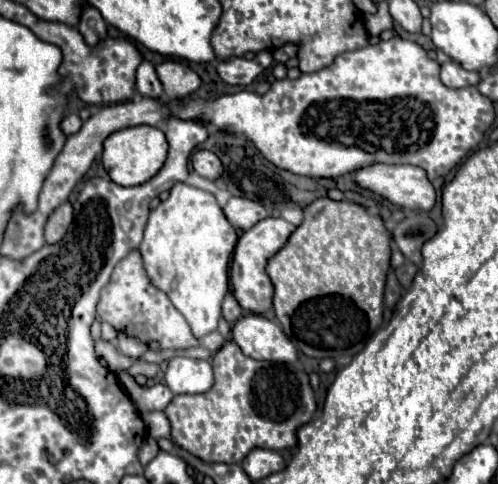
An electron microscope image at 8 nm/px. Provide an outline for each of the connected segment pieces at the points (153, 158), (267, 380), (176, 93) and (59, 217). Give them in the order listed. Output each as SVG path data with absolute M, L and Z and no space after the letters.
M152 125L126 127L112 133L104 141L102 165L114 183L124 185L124 187L134 187L152 179L162 169L166 161L166 151L168 151L168 143L166 143L164 133L158 127L152 127Z
M226 341L212 357L214 385L202 395L174 395L166 407L172 441L206 463L242 463L256 447L292 449L296 429L316 411L314 391L306 371L286 363L246 357L234 341Z
M168 59L160 65L156 65L156 73L164 85L164 93L166 93L168 101L182 99L200 87L200 77L196 75L196 71L192 71L182 61Z
M66 201L58 209L54 209L54 213L48 217L46 241L48 243L58 243L64 237L70 223L72 223L72 205Z

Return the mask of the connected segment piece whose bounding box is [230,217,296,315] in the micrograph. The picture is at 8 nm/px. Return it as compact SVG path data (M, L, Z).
M266 217L260 223L256 223L252 229L244 231L242 237L238 239L232 265L230 265L230 281L234 287L234 297L238 299L242 309L262 315L272 307L274 289L272 289L270 277L266 275L266 263L268 263L268 257L274 257L286 245L288 237L292 235L292 229L296 229L296 225L282 221L280 217Z

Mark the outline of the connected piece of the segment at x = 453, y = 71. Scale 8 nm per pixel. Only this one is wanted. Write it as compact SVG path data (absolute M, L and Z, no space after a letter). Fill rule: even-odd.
M446 61L442 65L442 73L440 79L446 87L452 89L460 89L460 87L470 87L470 85L478 85L480 81L480 73L476 71L468 71L462 65L456 65L456 61Z

